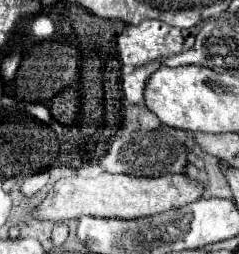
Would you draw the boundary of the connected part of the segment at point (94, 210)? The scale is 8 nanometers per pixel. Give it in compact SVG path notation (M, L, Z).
M88 166L73 177L59 179L47 193L45 201L37 207L37 215L49 221L67 221L81 215L131 219L183 207L201 199L201 195L203 185L189 179L185 173L167 173L159 177L129 177L123 173L107 173L99 166Z

